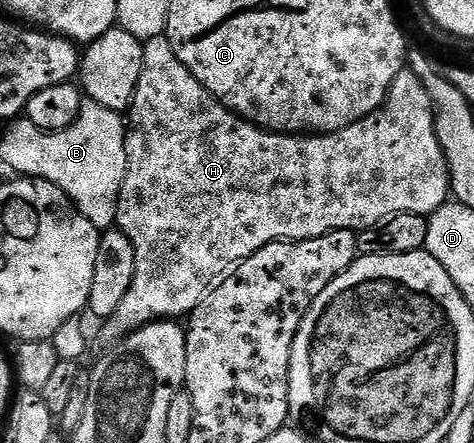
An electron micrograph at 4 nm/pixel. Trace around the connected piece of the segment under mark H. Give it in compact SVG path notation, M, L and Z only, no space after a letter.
M165 36L161 38L147 38L144 42L144 64L140 72L138 87L134 93L134 100L128 111L128 129L126 131L126 155L128 168L124 176L124 184L120 188L118 197L117 229L124 232L132 240L136 248L136 276L132 280L132 288L124 296L120 308L112 317L105 319L102 326L103 347L118 345L122 339L132 332L144 328L150 322L163 320L178 320L183 316L193 314L194 310L205 300L206 295L214 289L216 283L223 276L230 273L238 263L251 258L260 248L279 240L303 242L306 238L319 238L331 234L333 230L353 230L361 232L380 224L386 218L397 214L421 214L429 216L445 206L451 197L450 169L446 163L446 153L440 148L440 140L436 136L434 127L436 115L434 101L428 96L424 84L408 68L403 68L396 76L392 88L386 97L386 103L376 112L364 116L356 124L338 130L335 134L276 134L273 130L264 130L241 118L222 102L217 102L205 88L180 64L176 52L172 52L172 44Z

